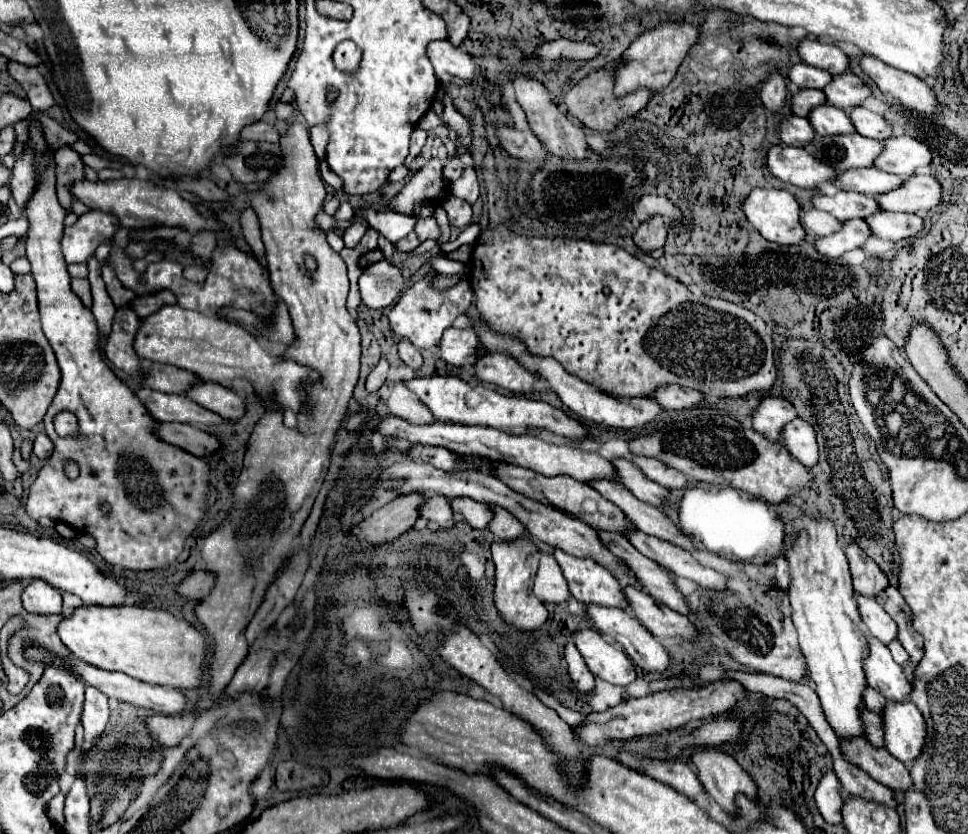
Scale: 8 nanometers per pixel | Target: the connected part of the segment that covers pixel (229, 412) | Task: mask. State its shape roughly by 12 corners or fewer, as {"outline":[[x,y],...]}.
{"outline":[[200,382],[184,396],[224,420],[244,414],[244,398],[216,382]]}

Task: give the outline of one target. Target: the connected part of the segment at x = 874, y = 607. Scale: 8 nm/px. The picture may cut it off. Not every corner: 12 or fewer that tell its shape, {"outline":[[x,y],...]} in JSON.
{"outline":[[856,594],[860,618],[884,644],[896,638],[896,622],[874,598]]}

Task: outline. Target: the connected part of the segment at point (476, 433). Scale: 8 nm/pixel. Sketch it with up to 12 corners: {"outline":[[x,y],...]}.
{"outline":[[386,416],[384,438],[460,454],[580,482],[616,478],[598,452],[556,446],[496,428],[416,426]]}

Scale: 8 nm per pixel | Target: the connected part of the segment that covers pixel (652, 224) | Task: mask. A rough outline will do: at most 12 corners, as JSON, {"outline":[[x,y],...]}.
{"outline":[[660,214],[642,222],[634,242],[644,252],[662,248],[666,242]]}

